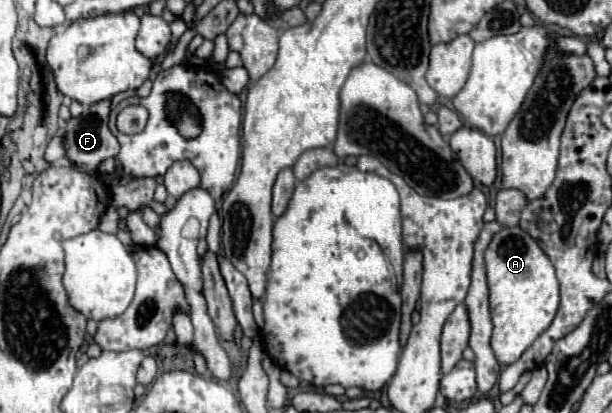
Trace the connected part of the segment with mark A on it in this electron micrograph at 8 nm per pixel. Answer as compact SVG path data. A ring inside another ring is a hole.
M503 227L485 251L489 303L493 319L491 349L501 365L515 363L549 327L559 307L559 283L549 257L521 227Z

